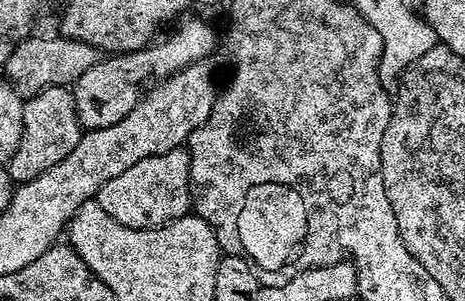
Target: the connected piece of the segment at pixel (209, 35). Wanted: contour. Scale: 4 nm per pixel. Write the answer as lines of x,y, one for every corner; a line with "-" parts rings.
189,17
176,19
175,25
168,31
170,34
164,35
165,42
157,40
141,50
133,50
130,54
102,57
91,68
87,68
83,76
79,76
79,80
73,83
71,89
79,124
86,131
111,128
111,124
119,124
119,120
123,120
123,116
127,116
127,112
135,108
139,97
137,86
144,87
150,80
170,78
193,62
206,61
210,57
208,54
216,46
218,49
219,34
218,31
217,34
213,31
212,24
205,18

